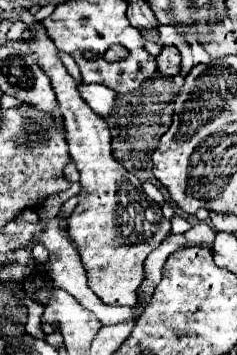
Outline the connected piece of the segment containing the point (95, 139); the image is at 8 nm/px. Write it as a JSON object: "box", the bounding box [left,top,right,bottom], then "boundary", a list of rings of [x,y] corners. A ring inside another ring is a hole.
{"box":[28,23,170,307],"boundary":[[[42,23],[32,29],[28,45],[52,81],[64,119],[70,157],[80,171],[80,201],[68,219],[68,235],[76,243],[76,249],[80,249],[88,287],[106,305],[134,307],[136,289],[144,279],[144,259],[170,235],[170,221],[164,219],[162,209],[142,191],[136,175],[128,173],[122,163],[112,157],[108,123],[80,99],[76,91],[78,85],[60,63],[56,45],[48,39]]]}

